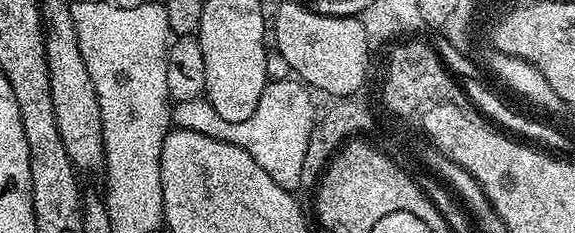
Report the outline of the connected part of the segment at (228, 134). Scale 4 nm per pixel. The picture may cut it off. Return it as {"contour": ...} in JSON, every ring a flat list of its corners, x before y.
{"contour":[[299,79,271,81,262,90,262,98,258,98,258,110,254,110,246,122,226,122,226,118,219,116,218,110,210,106,208,99,199,96,179,101,172,110,172,123,178,128,242,146,242,150,246,150,246,154,250,154,250,158,254,158,254,162,258,162,278,186,296,190,300,188,302,162,306,162,306,142,310,142,310,130,318,119,311,95,308,85]]}

